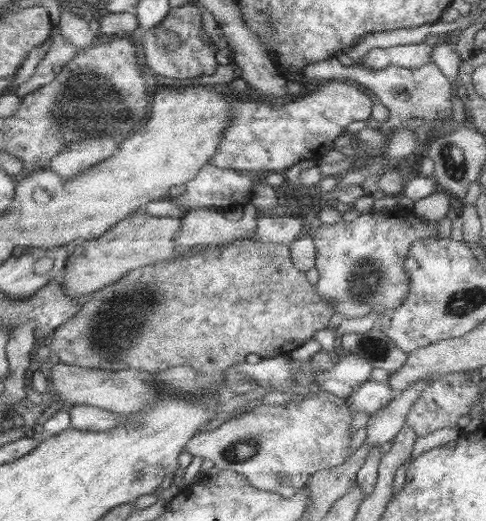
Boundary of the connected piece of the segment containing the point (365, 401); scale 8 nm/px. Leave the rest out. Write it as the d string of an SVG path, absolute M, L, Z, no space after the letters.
M363 381L357 390L353 392L347 400L349 411L364 411L372 415L385 407L389 401L393 400L399 392L389 385L377 381Z

